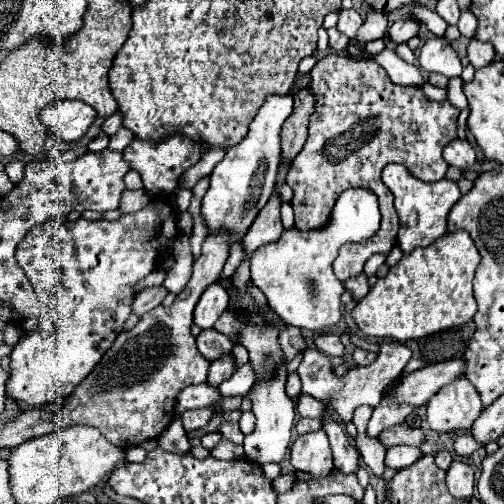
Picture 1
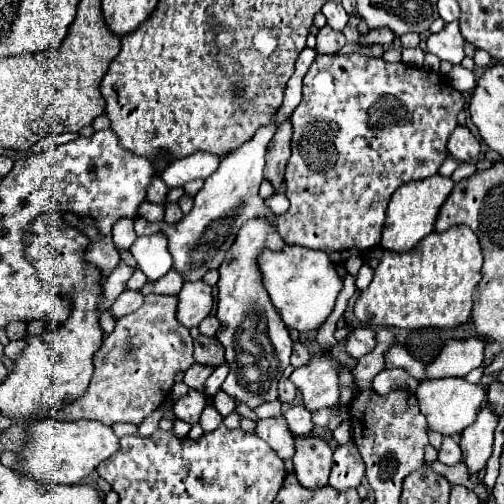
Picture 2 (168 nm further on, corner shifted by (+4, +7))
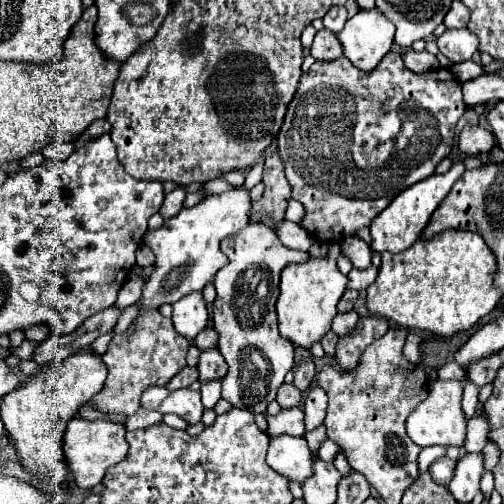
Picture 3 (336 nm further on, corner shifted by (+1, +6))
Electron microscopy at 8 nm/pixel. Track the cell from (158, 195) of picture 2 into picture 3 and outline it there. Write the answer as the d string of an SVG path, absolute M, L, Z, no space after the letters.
M176 188L174 192L166 194L164 198L164 204L162 204L162 218L174 218L174 214L178 214L178 210L184 208L184 198L186 198L186 190L184 188Z

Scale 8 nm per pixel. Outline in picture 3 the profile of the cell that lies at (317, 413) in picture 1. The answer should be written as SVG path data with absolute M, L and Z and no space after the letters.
M320 426L320 428L312 430L312 432L308 432L304 438L308 440L308 446L310 446L310 452L312 452L312 460L318 460L318 448L326 440L326 428Z

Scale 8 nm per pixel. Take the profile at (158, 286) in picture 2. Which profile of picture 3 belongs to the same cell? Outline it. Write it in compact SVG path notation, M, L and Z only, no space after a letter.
M134 303L127 307L124 311L123 314L120 316L118 319L113 331L115 334L119 334L124 332L129 325L134 321L138 313L138 303Z

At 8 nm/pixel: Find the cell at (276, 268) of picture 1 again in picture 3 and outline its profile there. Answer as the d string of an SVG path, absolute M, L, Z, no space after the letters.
M338 242L329 243L328 254L323 258L310 258L304 264L290 264L282 270L280 296L276 302L278 328L284 338L306 350L330 330L332 318L338 314L338 302L346 290L348 276L336 268L336 258L341 253Z

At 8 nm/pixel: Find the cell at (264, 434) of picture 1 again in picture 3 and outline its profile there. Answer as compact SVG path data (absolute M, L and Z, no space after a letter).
M286 434L272 438L266 462L272 470L298 484L302 484L312 474L310 450L304 438L292 438Z

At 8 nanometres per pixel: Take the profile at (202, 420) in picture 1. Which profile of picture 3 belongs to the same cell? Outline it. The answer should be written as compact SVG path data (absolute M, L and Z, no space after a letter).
M190 388L170 392L168 398L158 406L162 414L178 414L182 416L188 424L198 424L202 420L204 406L200 402L200 392L194 392Z

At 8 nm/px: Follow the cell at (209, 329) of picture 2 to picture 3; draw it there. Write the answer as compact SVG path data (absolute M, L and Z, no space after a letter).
M204 328L196 338L194 338L194 346L198 346L198 350L210 350L218 346L218 334L214 328Z

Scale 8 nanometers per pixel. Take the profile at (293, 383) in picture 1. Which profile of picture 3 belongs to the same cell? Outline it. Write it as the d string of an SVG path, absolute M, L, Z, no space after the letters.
M282 384L280 390L278 390L276 400L278 400L278 404L282 408L296 408L296 406L300 406L302 394L300 394L300 390L294 384Z

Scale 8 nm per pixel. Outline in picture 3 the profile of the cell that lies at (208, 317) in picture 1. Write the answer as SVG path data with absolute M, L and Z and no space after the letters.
M202 292L188 294L186 298L172 304L172 322L178 334L186 336L188 340L194 340L198 332L202 332L208 324L208 310L206 302L202 298Z

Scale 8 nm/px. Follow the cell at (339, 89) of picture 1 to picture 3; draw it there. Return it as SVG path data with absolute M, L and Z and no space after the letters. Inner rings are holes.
M390 52L372 72L358 70L344 56L332 62L316 60L310 70L302 74L276 136L292 198L306 208L302 226L316 240L324 242L340 242L346 236L354 236L358 228L370 226L394 196L432 176L440 160L452 152L456 122L464 110L466 104L462 100L460 82L450 70L438 68L426 74L414 74L404 66L400 52ZM384 104L390 106L388 112L382 110ZM404 154L408 160L404 160Z

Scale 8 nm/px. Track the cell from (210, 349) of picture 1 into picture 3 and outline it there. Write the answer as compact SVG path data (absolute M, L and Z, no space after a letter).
M206 350L200 354L200 362L197 365L198 374L200 374L200 382L210 382L210 380L218 380L224 378L228 372L228 366L220 354L220 350Z

